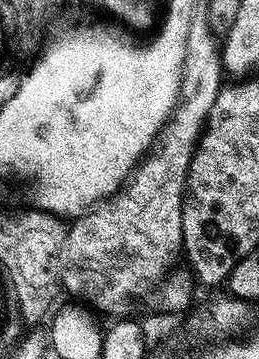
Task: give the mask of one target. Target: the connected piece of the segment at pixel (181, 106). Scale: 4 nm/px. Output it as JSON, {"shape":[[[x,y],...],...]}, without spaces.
{"shape":[[[194,18],[189,22],[188,37],[185,38],[185,58],[181,67],[175,107],[171,110],[171,116],[163,123],[163,129],[156,136],[155,143],[135,165],[129,179],[114,196],[108,196],[91,205],[86,212],[70,221],[67,237],[61,246],[60,285],[64,293],[68,292],[73,296],[71,298],[90,306],[99,314],[123,314],[134,296],[141,295],[143,291],[146,293],[167,275],[172,267],[171,259],[176,253],[180,253],[183,243],[181,210],[183,187],[187,185],[187,170],[197,151],[199,137],[207,127],[209,110],[213,110],[213,102],[217,102],[217,94],[224,83],[223,76],[225,77],[225,69],[216,33],[208,27],[206,19]]]}

